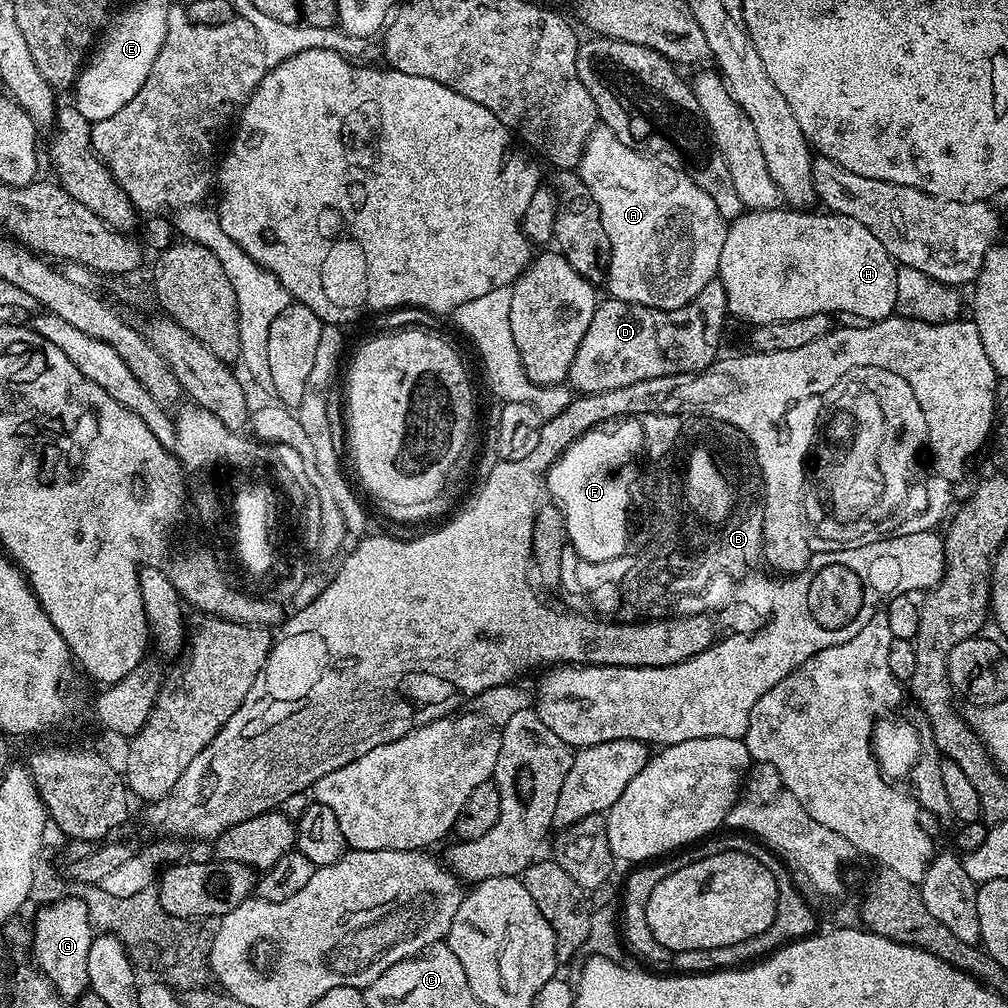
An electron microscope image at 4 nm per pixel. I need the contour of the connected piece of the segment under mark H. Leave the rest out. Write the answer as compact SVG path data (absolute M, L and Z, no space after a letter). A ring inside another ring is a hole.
M777 206L770 210L746 210L737 219L729 223L725 242L722 244L722 253L719 258L719 270L717 277L726 290L727 306L731 317L738 317L749 325L769 324L770 322L786 322L790 318L806 318L806 314L837 314L836 312L849 312L852 316L861 316L861 321L871 322L874 320L884 320L893 315L896 311L896 295L898 294L898 282L896 281L897 263L892 259L892 255L874 238L858 218L849 216L837 216L827 210L789 210L784 206Z

